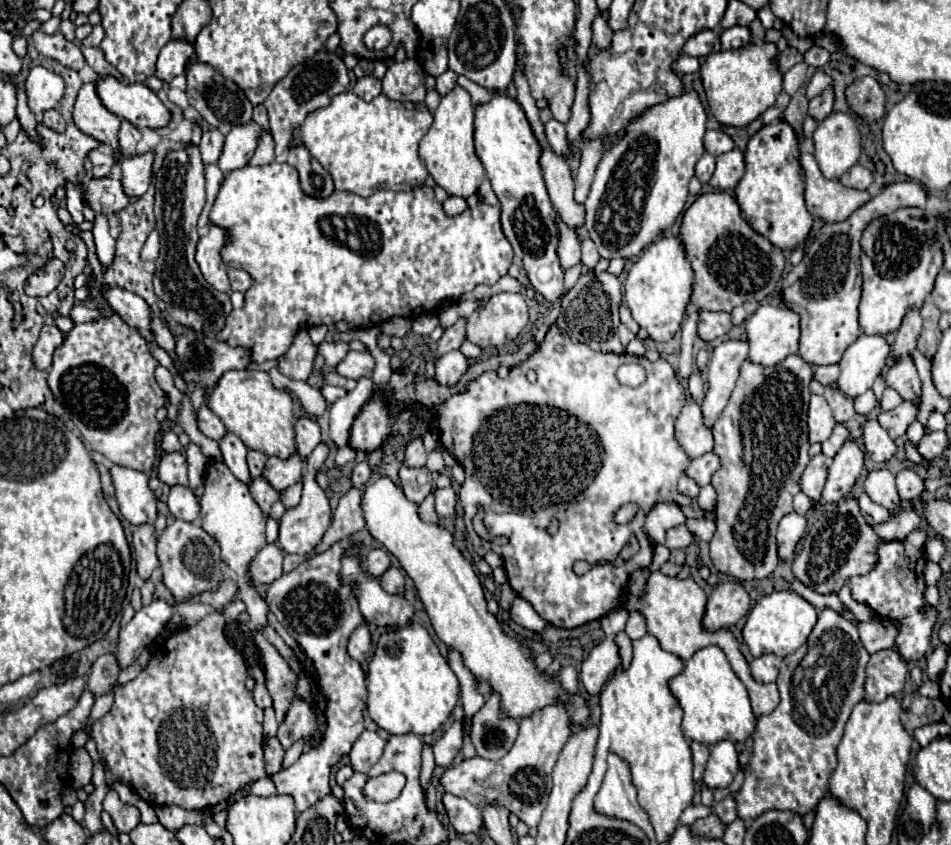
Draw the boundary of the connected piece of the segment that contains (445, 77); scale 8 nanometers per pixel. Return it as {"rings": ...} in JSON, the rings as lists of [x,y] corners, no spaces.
{"rings":[[[446,70],[444,74],[440,74],[436,78],[436,90],[438,90],[440,96],[444,96],[446,92],[450,92],[454,86],[456,86],[456,74],[452,70]]]}

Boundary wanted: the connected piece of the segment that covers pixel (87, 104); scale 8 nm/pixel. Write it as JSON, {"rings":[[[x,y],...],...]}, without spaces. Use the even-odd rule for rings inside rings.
{"rings":[[[84,84],[78,92],[76,104],[74,104],[74,124],[84,132],[90,134],[96,140],[102,140],[102,144],[108,144],[114,148],[114,154],[120,156],[118,144],[116,144],[116,132],[120,128],[120,118],[114,116],[98,98],[96,84]]]}

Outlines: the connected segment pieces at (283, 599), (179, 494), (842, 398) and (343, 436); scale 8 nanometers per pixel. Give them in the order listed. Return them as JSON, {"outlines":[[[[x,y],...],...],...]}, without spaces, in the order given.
{"outlines":[[[[340,540],[324,554],[310,556],[290,574],[282,574],[278,580],[274,580],[264,598],[286,632],[312,660],[318,674],[320,692],[326,698],[326,732],[322,742],[308,754],[302,754],[290,768],[282,768],[280,772],[270,776],[276,784],[278,794],[288,794],[296,800],[298,812],[304,812],[306,808],[322,800],[322,796],[330,794],[332,766],[338,764],[346,754],[350,754],[354,740],[364,732],[366,676],[360,664],[346,652],[346,644],[350,640],[350,632],[354,632],[354,628],[358,628],[360,624],[366,624],[366,620],[360,616],[356,600],[350,598],[350,588],[340,584],[340,556],[342,550],[352,544],[360,550],[358,542]]],[[[172,486],[168,494],[168,508],[174,518],[194,522],[200,516],[200,502],[186,486]]],[[[826,386],[824,390],[824,398],[828,400],[832,412],[834,412],[834,418],[836,422],[846,422],[850,420],[856,412],[854,412],[854,402],[850,396],[838,392],[838,388],[832,388],[832,386]]],[[[362,378],[358,380],[356,388],[348,392],[344,398],[336,400],[330,410],[330,436],[336,448],[346,448],[350,442],[350,428],[362,410],[362,404],[370,400],[372,394],[372,380]]]]}

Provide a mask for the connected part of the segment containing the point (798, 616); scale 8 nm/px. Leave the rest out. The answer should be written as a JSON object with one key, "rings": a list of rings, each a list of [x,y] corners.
{"rings":[[[772,592],[764,596],[762,600],[756,602],[756,606],[750,610],[746,618],[746,626],[742,630],[744,642],[748,644],[752,656],[762,656],[762,654],[776,654],[776,656],[788,656],[796,652],[810,636],[814,624],[818,620],[816,608],[806,602],[800,594],[796,592]]]}

